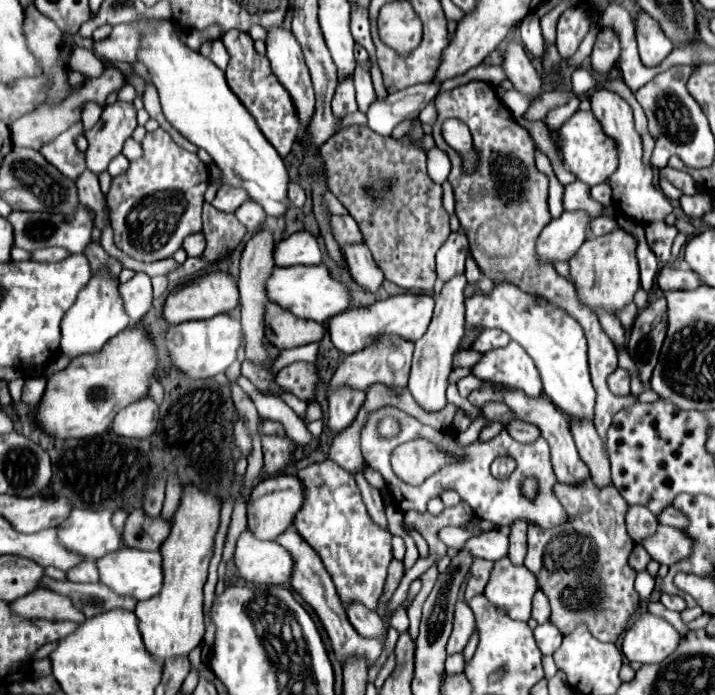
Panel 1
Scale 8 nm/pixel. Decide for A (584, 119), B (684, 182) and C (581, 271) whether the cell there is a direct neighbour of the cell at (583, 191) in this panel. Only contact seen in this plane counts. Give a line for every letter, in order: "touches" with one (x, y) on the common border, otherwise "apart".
A: touches (584, 182)
B: apart
C: apart

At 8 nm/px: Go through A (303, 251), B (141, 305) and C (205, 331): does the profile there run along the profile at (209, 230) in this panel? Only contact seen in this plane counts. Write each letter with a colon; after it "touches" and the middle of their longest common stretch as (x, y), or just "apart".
A: apart
B: apart
C: apart

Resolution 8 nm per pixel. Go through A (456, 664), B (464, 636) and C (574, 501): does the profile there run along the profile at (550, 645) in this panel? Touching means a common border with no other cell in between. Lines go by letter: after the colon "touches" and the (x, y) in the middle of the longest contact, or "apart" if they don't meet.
A: apart
B: apart
C: touches (556, 627)

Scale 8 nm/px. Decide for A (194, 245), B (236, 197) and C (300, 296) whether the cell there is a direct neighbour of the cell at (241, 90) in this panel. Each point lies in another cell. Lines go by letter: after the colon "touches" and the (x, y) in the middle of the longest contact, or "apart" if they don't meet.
A: apart
B: apart
C: apart

